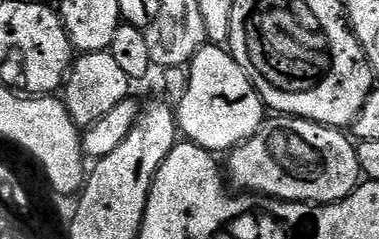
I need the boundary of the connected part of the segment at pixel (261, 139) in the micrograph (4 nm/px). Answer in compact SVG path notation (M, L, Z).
M266 117L259 132L232 151L228 158L227 178L232 185L233 182L237 185L238 191L279 198L282 202L341 202L357 189L363 178L357 148L350 135L306 118Z

